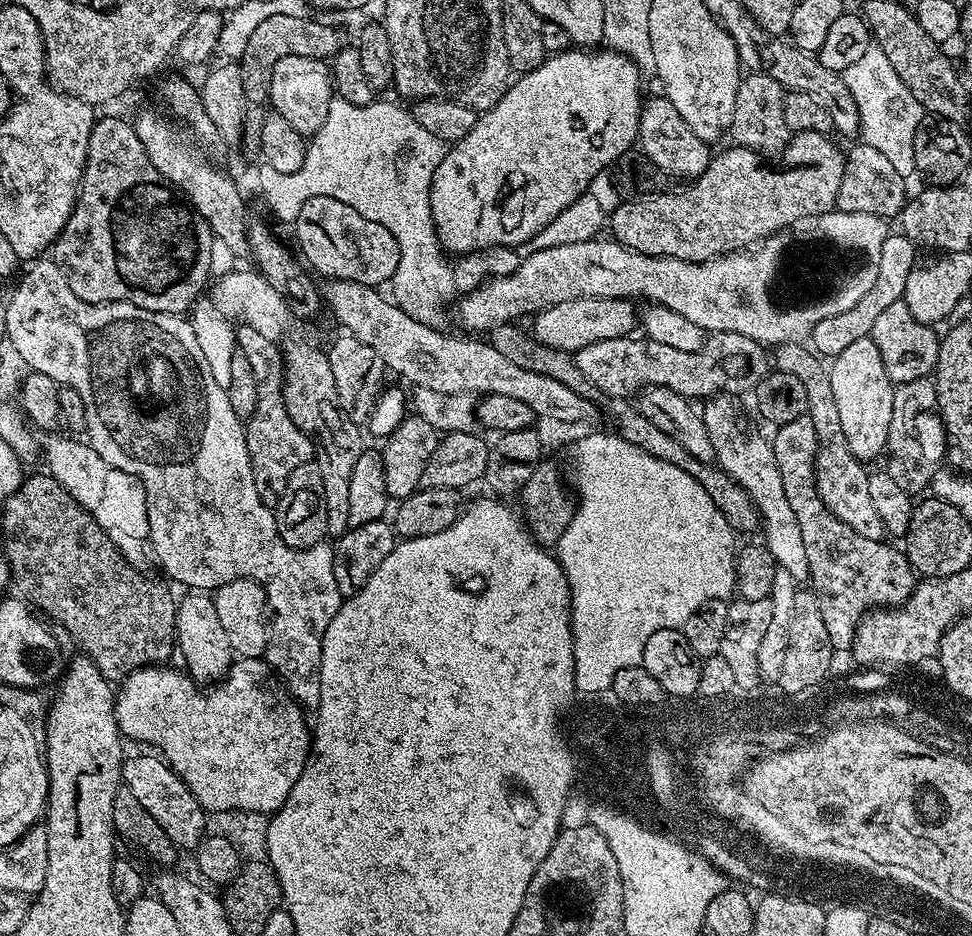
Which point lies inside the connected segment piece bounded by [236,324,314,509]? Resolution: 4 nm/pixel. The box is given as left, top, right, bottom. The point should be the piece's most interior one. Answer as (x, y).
(276, 447)

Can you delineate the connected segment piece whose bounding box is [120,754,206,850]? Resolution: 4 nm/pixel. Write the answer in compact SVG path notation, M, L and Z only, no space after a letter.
M129 755L125 759L124 766L120 770L123 787L128 788L130 794L138 798L138 803L156 819L158 826L162 826L162 830L170 834L170 842L174 842L177 849L195 850L206 835L205 810L198 802L198 798L194 798L183 778L159 755L151 755Z

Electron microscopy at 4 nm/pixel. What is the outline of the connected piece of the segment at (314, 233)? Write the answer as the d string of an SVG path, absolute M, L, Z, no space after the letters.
M319 196L310 198L298 210L294 218L296 224L296 244L300 247L299 255L303 263L313 273L321 272L324 278L333 280L353 280L356 283L373 286L387 285L400 261L400 247L378 222L370 222L354 206L338 202L338 198Z

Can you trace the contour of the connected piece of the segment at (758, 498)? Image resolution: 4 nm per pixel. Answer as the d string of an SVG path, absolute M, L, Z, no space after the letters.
M724 394L711 397L703 403L705 406L700 410L714 448L715 461L733 481L750 494L756 509L759 510L762 533L764 532L763 543L765 548L770 550L777 565L788 570L798 582L807 581L809 563L806 559L806 548L802 543L802 532L794 510L783 492L782 474L778 471L772 445L765 437L756 438L740 426L737 421L738 412L731 400L731 397Z

